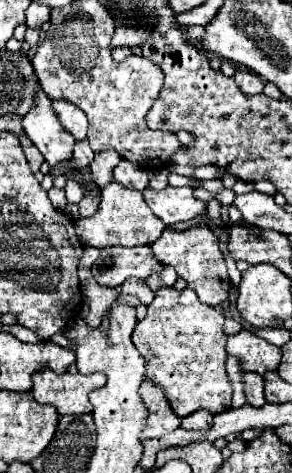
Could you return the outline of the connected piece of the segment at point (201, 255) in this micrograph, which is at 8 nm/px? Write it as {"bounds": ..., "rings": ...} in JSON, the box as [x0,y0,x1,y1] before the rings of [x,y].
{"bounds":[151,223,231,307],"rings":[[[195,223],[185,231],[175,231],[171,227],[165,227],[161,237],[155,243],[151,243],[151,249],[163,265],[171,265],[177,271],[177,275],[187,281],[187,287],[191,287],[203,303],[219,307],[227,301],[227,293],[231,289],[227,263],[219,249],[219,237],[207,225]]]}

